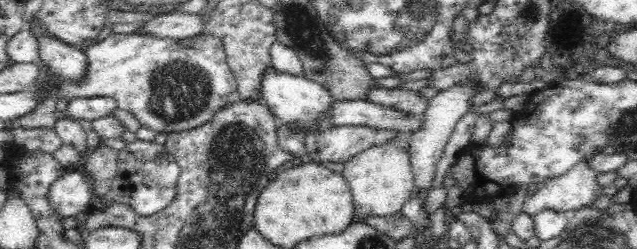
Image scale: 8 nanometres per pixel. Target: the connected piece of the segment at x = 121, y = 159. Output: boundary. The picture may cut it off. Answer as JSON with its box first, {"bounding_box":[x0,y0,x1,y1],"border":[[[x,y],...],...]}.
{"bounding_box":[103,138,180,217],"border":[[[137,138],[119,151],[117,159],[117,175],[111,189],[103,196],[103,202],[110,205],[120,202],[142,217],[160,212],[174,200],[180,167],[165,145]]]}

